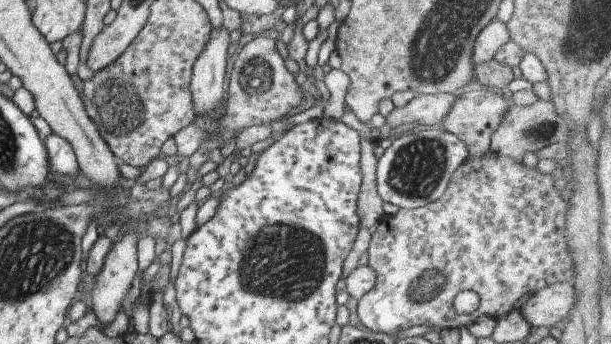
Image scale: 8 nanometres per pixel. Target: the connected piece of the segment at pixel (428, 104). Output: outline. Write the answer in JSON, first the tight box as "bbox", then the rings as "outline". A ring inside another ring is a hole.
{"bbox":[384,93,453,129],"outline":[[[453,93],[416,94],[403,108],[391,108],[391,112],[384,117],[385,125],[393,129],[407,122],[433,126],[450,111],[453,102]]]}

